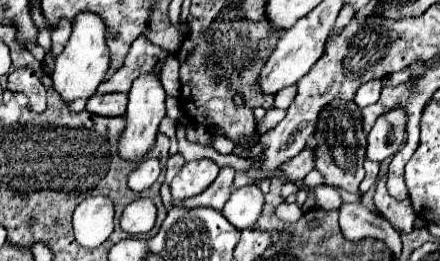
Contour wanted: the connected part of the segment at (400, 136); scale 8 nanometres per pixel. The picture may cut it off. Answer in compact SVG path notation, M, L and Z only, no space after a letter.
M391 109L377 117L373 129L367 135L367 157L371 161L383 161L399 151L407 133L407 113L403 109Z

